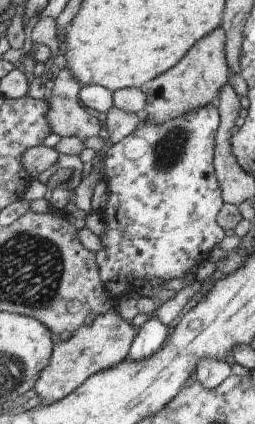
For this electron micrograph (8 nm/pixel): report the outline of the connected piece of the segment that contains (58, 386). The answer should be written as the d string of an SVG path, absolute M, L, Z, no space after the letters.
M112 308L84 323L68 340L54 343L50 360L34 386L37 394L42 397L41 404L49 405L68 396L95 372L113 367L126 359L134 339L133 326Z

